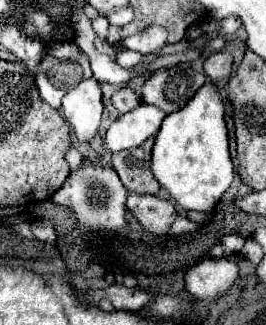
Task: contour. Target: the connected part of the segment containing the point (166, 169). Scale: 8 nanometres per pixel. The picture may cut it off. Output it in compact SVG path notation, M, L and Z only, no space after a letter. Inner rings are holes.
M204 84L200 92L180 110L164 118L152 150L152 172L160 186L186 210L206 212L216 206L224 190L232 184L234 164L228 150L228 128L224 122L224 102L214 84Z

